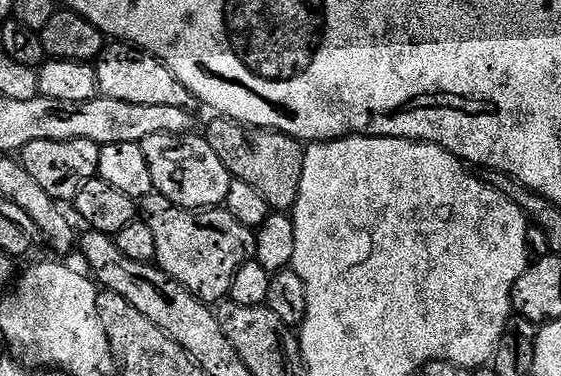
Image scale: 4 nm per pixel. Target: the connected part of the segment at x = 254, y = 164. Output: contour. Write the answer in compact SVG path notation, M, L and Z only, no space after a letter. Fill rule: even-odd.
M213 117L209 128L203 131L204 139L215 149L219 161L227 165L234 179L247 181L257 190L274 212L292 212L299 197L299 181L303 177L305 147L282 131L268 131L266 127L247 127L233 119Z

